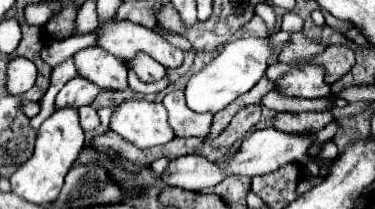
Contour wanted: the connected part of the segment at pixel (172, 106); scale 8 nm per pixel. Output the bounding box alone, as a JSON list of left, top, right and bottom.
[163,91,213,137]

